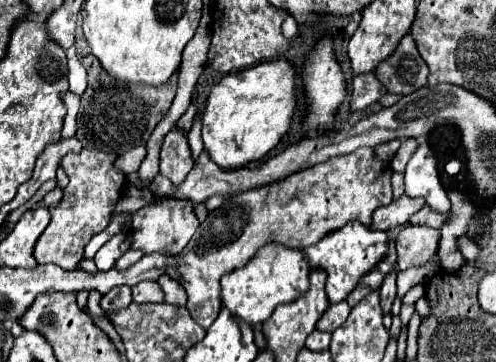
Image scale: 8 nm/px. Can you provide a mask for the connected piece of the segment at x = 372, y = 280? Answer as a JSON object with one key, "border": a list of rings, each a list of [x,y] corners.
{"border":[[[373,269],[371,273],[367,273],[361,281],[359,281],[359,285],[357,285],[357,289],[347,297],[347,303],[351,305],[351,307],[355,307],[367,293],[371,293],[371,291],[377,291],[377,289],[381,289],[381,283],[383,283],[383,279],[385,279],[385,275],[383,273],[379,273],[377,269]]]}

